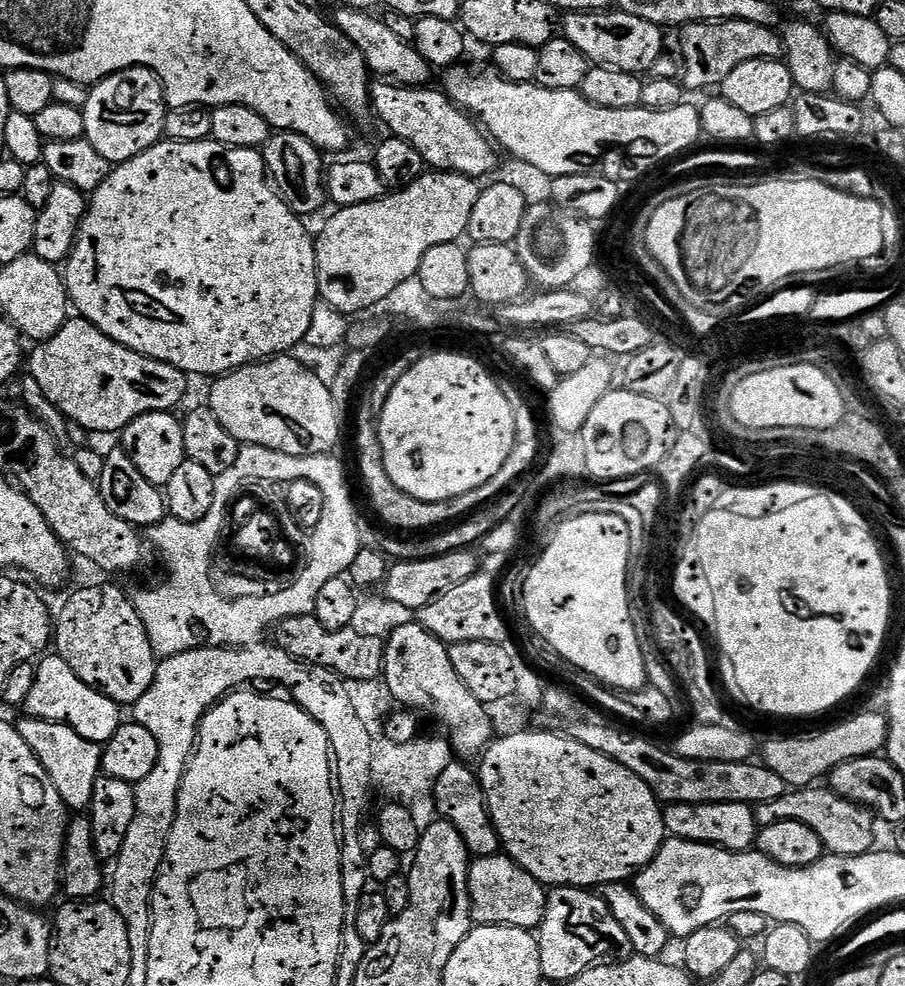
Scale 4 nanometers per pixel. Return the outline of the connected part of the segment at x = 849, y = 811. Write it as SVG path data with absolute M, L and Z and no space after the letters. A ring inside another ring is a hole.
M809 786L789 790L782 798L778 798L774 802L755 805L754 811L757 825L760 826L774 822L802 822L806 826L810 826L810 830L814 830L814 834L818 834L818 838L822 838L825 853L833 856L861 856L873 851L875 845L872 843L876 840L877 817L863 804L856 804L853 800L841 800L828 786Z

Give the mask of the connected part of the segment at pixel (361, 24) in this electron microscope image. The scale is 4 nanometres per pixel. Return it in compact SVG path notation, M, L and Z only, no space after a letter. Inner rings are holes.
M341 6L336 16L334 15L336 28L342 34L346 34L346 38L354 42L354 46L358 46L358 50L364 56L364 61L368 63L369 73L373 77L383 78L385 81L406 88L422 88L431 85L434 69L430 62L426 62L426 58L422 58L422 54L418 54L415 43L402 42L398 34L394 34L390 26L386 26L383 18L372 15L376 14L347 6Z

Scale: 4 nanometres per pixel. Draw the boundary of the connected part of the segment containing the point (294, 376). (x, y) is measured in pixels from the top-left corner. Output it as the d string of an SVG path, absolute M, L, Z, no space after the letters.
M285 354L277 356L270 360L261 360L259 364L247 364L245 368L238 368L234 372L229 372L217 379L216 384L212 388L206 400L207 407L211 408L214 414L218 414L218 422L222 422L222 426L226 426L226 430L230 430L230 434L234 434L234 438L240 441L241 445L253 444L254 446L262 446L270 450L278 450L282 454L290 454L291 456L322 456L333 451L332 447L340 440L340 414L342 408L335 404L332 397L332 389L320 376L315 376L306 365L300 360L295 360L295 355Z

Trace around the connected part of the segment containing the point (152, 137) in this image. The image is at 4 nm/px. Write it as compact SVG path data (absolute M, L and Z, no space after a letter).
M127 68L91 85L82 109L86 122L84 139L113 166L124 164L160 143L169 110L160 77L148 68Z

